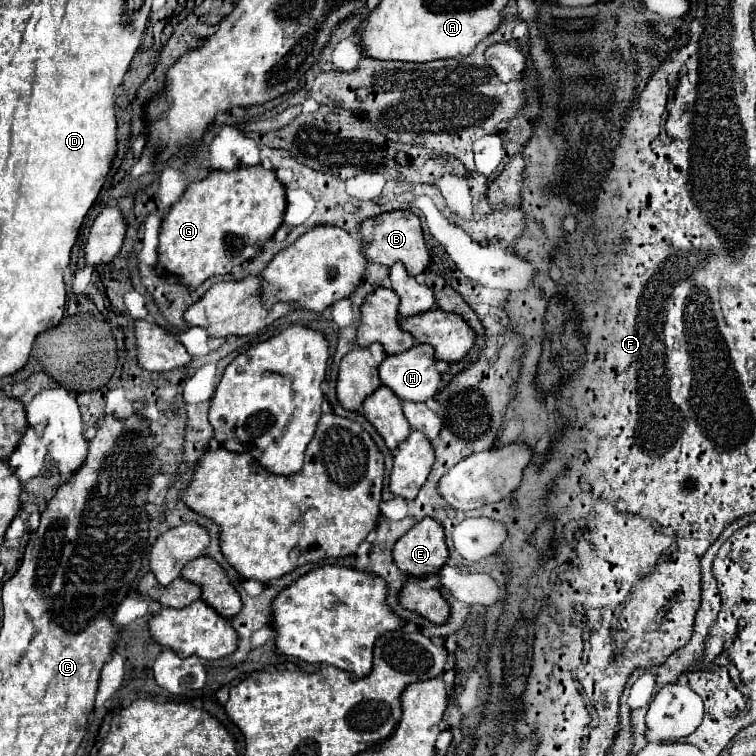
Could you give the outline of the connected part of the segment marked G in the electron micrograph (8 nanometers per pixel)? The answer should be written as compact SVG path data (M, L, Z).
M254 165L234 171L210 171L206 179L190 183L182 199L164 217L158 263L194 289L208 277L226 275L232 267L256 257L282 225L284 211L286 189L272 169Z

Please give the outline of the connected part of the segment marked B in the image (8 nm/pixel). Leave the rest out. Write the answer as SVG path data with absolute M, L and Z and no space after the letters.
M390 211L390 213L382 213L378 217L366 219L362 223L362 239L366 241L364 253L370 261L380 263L380 265L394 265L394 263L404 263L406 271L412 277L418 277L422 273L426 273L428 265L432 263L430 251L426 247L426 239L422 235L422 227L420 227L420 219L418 215L414 215L412 211Z

